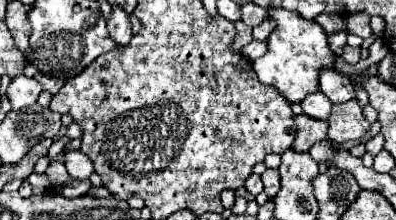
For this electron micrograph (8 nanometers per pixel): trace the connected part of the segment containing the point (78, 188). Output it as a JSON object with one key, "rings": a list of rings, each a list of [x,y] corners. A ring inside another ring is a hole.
{"rings":[[[86,179],[85,181],[75,180],[75,182],[72,182],[71,185],[69,185],[69,187],[61,187],[60,192],[66,198],[72,199],[86,194],[91,186],[92,184],[89,179]]]}

